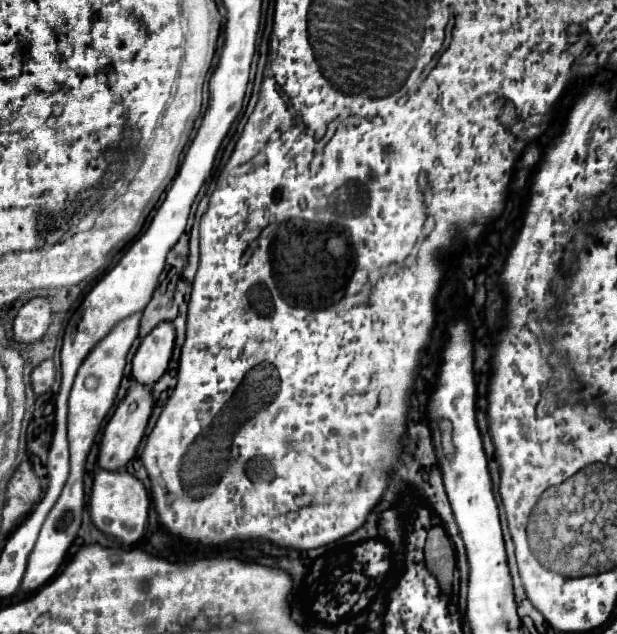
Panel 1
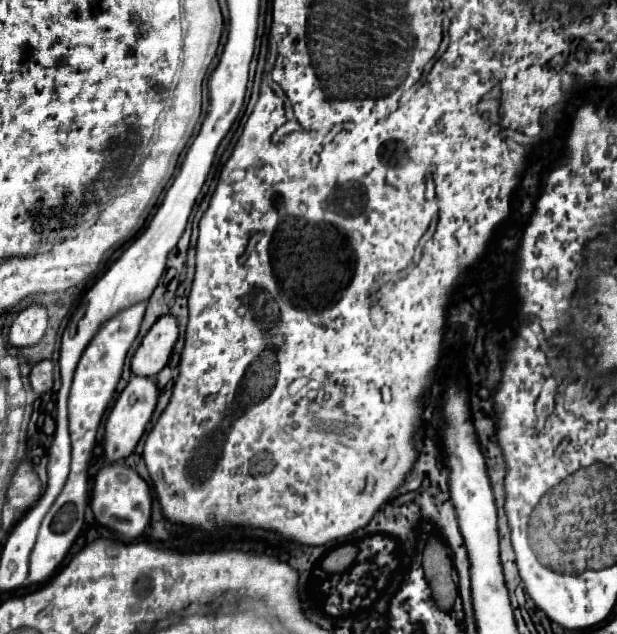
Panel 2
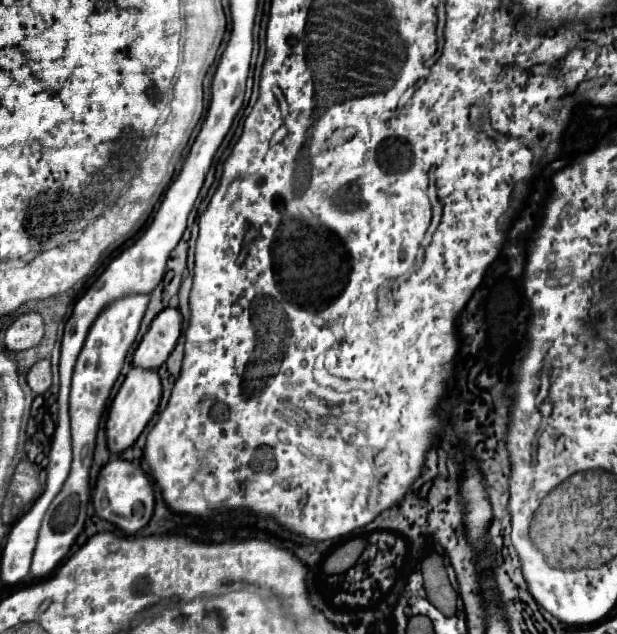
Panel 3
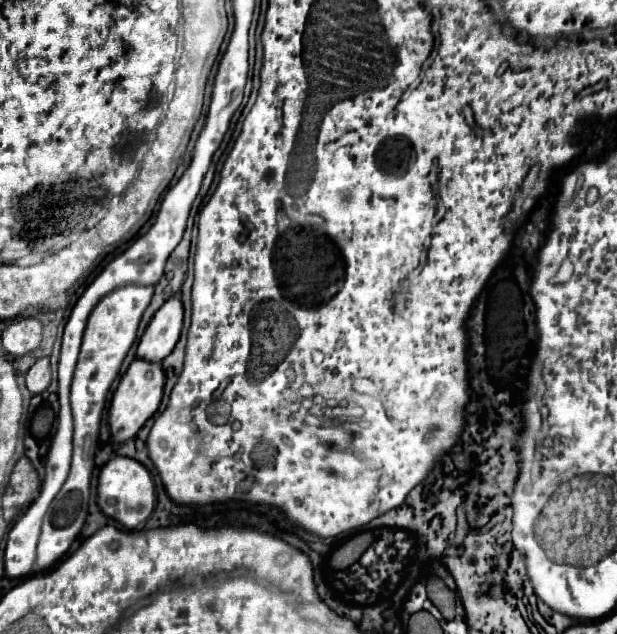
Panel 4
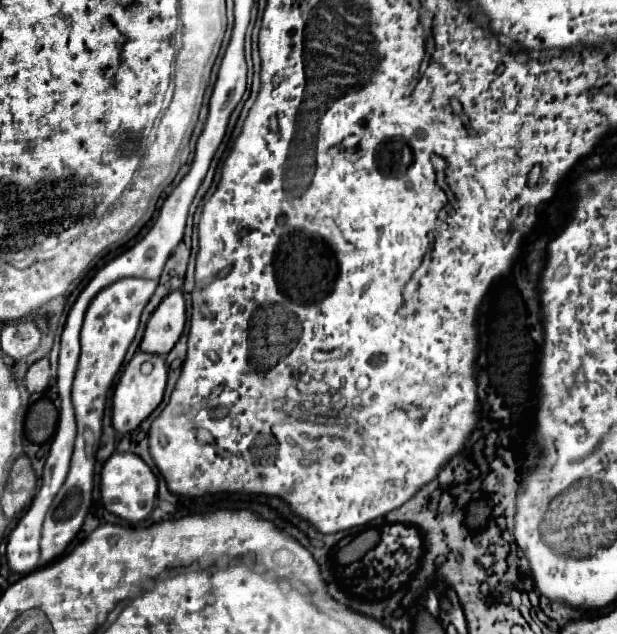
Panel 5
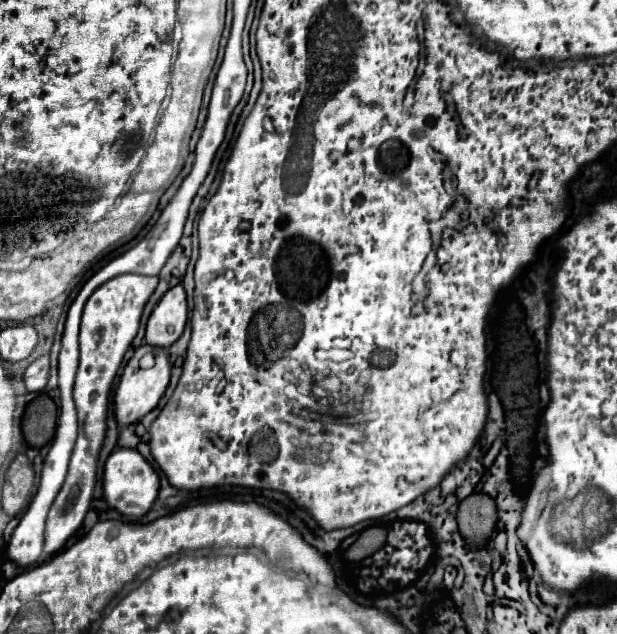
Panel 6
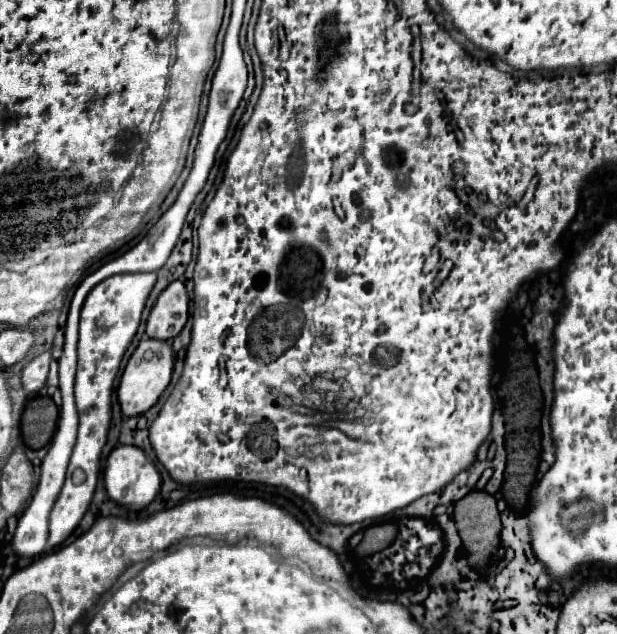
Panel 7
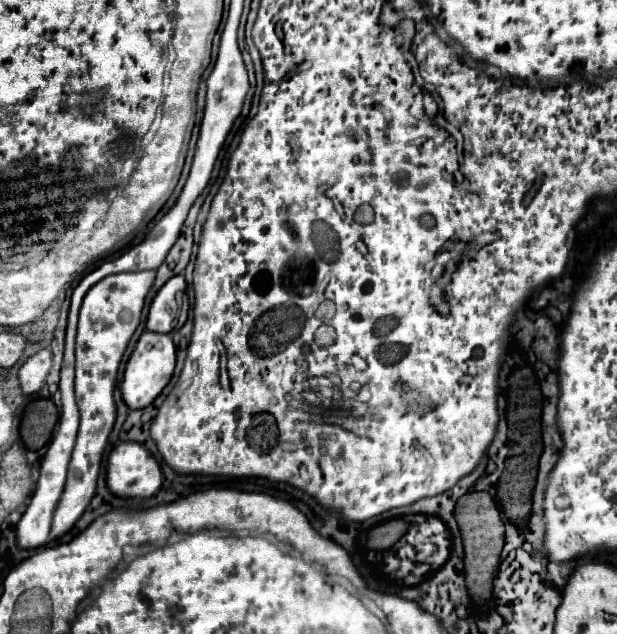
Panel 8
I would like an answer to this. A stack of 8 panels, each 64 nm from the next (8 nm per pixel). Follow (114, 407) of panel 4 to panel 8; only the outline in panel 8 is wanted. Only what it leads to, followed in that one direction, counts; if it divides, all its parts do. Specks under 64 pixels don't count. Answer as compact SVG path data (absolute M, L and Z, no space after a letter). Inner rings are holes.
M142 332L142 336L136 342L134 352L128 358L126 370L124 370L124 380L120 384L122 390L122 398L128 404L130 410L138 410L148 406L162 390L164 386L170 382L172 372L174 372L174 364L176 364L176 346L172 342L170 334L160 334L160 332Z

